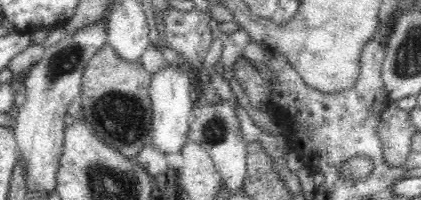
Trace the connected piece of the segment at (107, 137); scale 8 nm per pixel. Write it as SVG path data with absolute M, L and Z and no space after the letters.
M107 43L91 57L81 80L81 117L93 127L101 141L134 161L140 150L149 144L152 132L150 78L141 60L123 61Z

